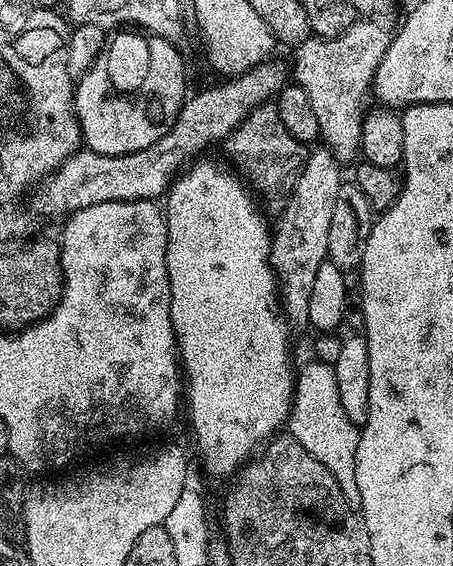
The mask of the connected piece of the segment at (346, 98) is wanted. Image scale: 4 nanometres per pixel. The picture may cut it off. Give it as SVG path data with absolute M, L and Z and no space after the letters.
M359 19L339 37L316 37L300 43L294 50L294 84L300 85L313 103L322 144L339 160L347 163L358 158L363 143L363 100L373 89L375 72L385 59L385 51L393 36L379 19Z

